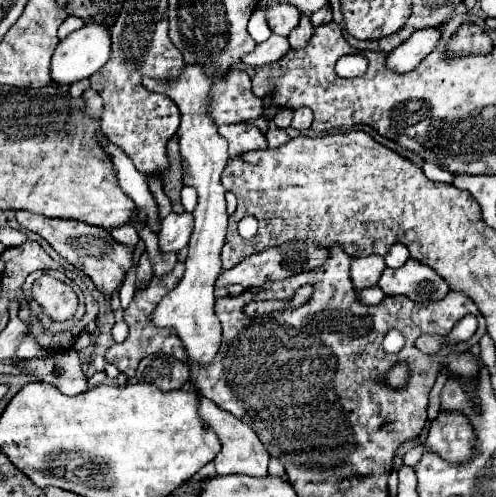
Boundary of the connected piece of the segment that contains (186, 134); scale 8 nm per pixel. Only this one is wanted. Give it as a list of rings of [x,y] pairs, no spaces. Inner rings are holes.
[[[185,66],[183,74],[177,82],[169,86],[165,82],[155,82],[153,78],[145,78],[143,84],[149,90],[165,92],[175,100],[181,110],[181,126],[179,126],[179,146],[183,158],[183,184],[195,186],[199,194],[199,202],[193,210],[195,228],[187,246],[187,260],[185,260],[185,274],[181,282],[169,290],[163,300],[155,306],[151,314],[151,324],[157,330],[175,330],[181,338],[183,348],[189,356],[191,364],[209,366],[219,350],[221,344],[221,322],[213,312],[215,296],[213,296],[213,280],[223,270],[221,268],[221,248],[225,244],[227,232],[227,210],[225,210],[225,188],[221,184],[221,174],[227,166],[227,144],[217,134],[217,126],[207,116],[207,102],[209,102],[209,88],[215,76],[205,76],[197,66]]]

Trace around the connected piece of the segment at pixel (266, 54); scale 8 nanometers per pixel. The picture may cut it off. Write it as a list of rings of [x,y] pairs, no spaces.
[[[273,34],[269,40],[257,44],[257,48],[249,56],[245,56],[245,64],[251,64],[251,66],[267,66],[267,64],[277,62],[287,52],[289,52],[287,38]]]

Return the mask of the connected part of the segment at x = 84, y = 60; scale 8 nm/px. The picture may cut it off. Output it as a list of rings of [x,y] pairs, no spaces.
[[[85,24],[83,28],[69,34],[65,40],[59,42],[55,48],[55,54],[51,58],[51,78],[61,84],[73,84],[83,78],[89,78],[93,72],[97,72],[107,60],[111,52],[111,30],[105,24]]]

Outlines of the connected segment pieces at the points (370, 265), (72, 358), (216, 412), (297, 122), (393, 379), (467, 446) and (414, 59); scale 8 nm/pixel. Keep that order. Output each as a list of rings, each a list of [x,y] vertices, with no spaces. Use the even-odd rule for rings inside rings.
[[[371,254],[365,258],[351,260],[351,282],[355,288],[367,288],[369,284],[377,284],[381,272],[385,270],[385,258]]]
[[[69,350],[63,354],[51,354],[45,358],[33,360],[17,360],[17,368],[25,374],[37,376],[43,382],[57,386],[63,394],[81,394],[87,390],[87,376],[81,368],[79,352]]]
[[[197,392],[199,398],[199,418],[205,422],[207,428],[211,428],[219,442],[221,442],[221,450],[215,456],[215,468],[217,474],[247,474],[247,476],[267,476],[267,466],[269,466],[269,452],[265,450],[265,446],[261,444],[261,440],[257,438],[257,434],[245,426],[241,420],[237,420],[233,414],[221,410],[213,400],[205,398],[203,394]]]
[[[295,112],[295,116],[293,116],[293,122],[291,122],[291,128],[295,128],[295,130],[307,130],[309,126],[311,126],[311,122],[313,122],[313,112]]]
[[[405,364],[395,366],[395,368],[387,374],[387,382],[389,382],[389,386],[405,386],[407,378],[409,378],[409,372],[407,372]]]
[[[441,410],[431,422],[429,436],[423,444],[409,450],[403,458],[407,466],[415,466],[429,450],[439,454],[445,462],[467,464],[477,448],[477,434],[467,416],[457,410]]]
[[[425,28],[413,32],[403,44],[399,44],[395,50],[391,50],[385,58],[385,66],[393,72],[411,72],[439,42],[441,34],[435,28]]]

